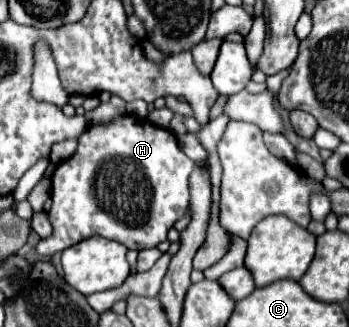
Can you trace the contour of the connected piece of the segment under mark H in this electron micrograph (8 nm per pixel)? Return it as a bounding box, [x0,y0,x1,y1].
[38,115,194,257]

